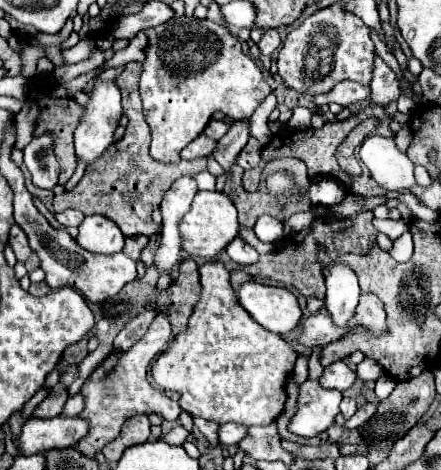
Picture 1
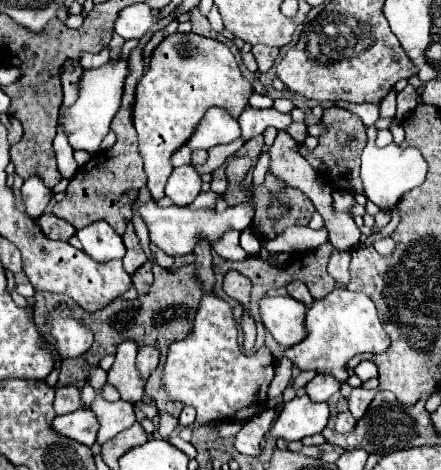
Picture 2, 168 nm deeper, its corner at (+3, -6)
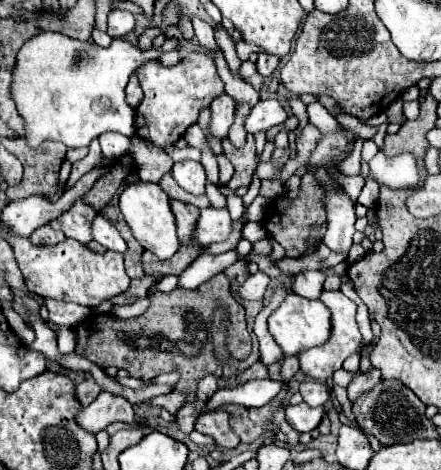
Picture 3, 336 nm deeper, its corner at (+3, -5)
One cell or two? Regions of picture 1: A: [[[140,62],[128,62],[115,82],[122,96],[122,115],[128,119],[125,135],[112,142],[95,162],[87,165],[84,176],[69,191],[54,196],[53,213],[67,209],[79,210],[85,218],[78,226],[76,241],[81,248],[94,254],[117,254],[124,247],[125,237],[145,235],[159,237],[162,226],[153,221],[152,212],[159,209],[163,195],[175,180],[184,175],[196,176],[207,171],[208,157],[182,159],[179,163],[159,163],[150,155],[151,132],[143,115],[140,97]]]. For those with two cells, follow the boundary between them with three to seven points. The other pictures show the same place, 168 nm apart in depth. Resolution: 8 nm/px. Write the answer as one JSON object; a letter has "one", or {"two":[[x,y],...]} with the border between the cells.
{"A":{"two":[[85,217],[94,214],[106,216],[126,236]]}}

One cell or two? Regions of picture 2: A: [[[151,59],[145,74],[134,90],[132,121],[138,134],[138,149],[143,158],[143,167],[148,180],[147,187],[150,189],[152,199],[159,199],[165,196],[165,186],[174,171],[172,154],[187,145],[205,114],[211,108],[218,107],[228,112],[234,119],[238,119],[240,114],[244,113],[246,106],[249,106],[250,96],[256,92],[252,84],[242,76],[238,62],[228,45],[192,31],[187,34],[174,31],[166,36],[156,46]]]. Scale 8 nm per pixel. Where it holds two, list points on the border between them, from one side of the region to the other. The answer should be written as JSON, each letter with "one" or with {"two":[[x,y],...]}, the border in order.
{"A":"one"}

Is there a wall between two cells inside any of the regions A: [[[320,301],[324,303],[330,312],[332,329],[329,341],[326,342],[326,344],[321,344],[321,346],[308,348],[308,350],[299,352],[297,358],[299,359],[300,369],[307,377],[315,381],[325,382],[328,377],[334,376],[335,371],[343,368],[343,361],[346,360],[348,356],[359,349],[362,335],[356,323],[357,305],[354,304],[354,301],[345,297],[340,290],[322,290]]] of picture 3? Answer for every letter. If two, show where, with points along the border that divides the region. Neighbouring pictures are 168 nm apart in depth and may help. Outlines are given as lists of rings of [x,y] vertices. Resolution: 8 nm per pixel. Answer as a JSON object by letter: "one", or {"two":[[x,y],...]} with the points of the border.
{"A":"one"}

